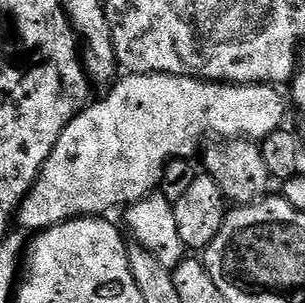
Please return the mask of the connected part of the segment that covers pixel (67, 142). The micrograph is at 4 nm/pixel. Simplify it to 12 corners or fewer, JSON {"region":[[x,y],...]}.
{"region":[[126,73],[18,206],[23,232],[139,203],[207,137],[283,126],[265,83]]}

